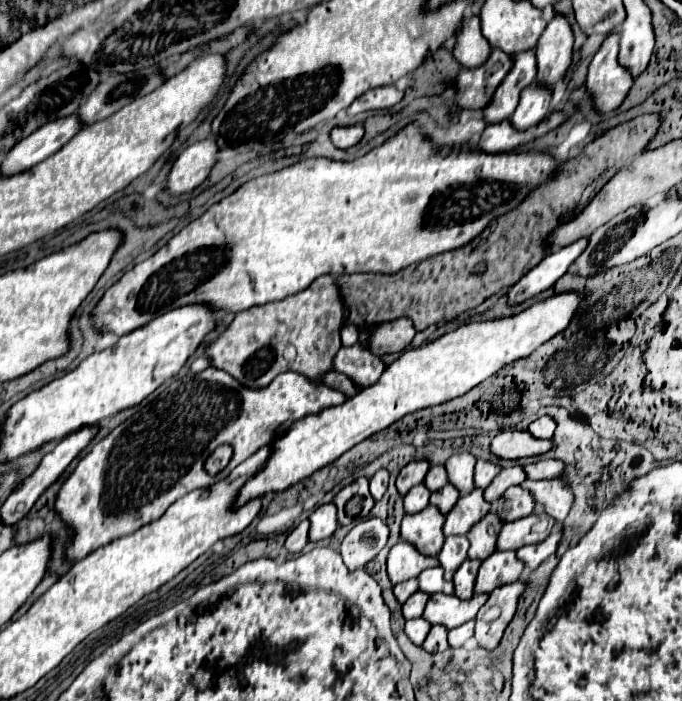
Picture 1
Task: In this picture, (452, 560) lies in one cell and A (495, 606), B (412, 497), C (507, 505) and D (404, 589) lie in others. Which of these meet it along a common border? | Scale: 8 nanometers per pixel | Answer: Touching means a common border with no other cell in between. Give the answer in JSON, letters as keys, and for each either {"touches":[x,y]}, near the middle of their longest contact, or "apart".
{"A":"apart","B":"apart","C":"apart","D":"apart"}

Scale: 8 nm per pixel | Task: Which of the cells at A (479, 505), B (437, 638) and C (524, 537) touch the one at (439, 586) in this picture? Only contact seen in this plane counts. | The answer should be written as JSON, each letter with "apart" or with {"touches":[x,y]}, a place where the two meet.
{"A":"apart","B":"apart","C":"apart"}

